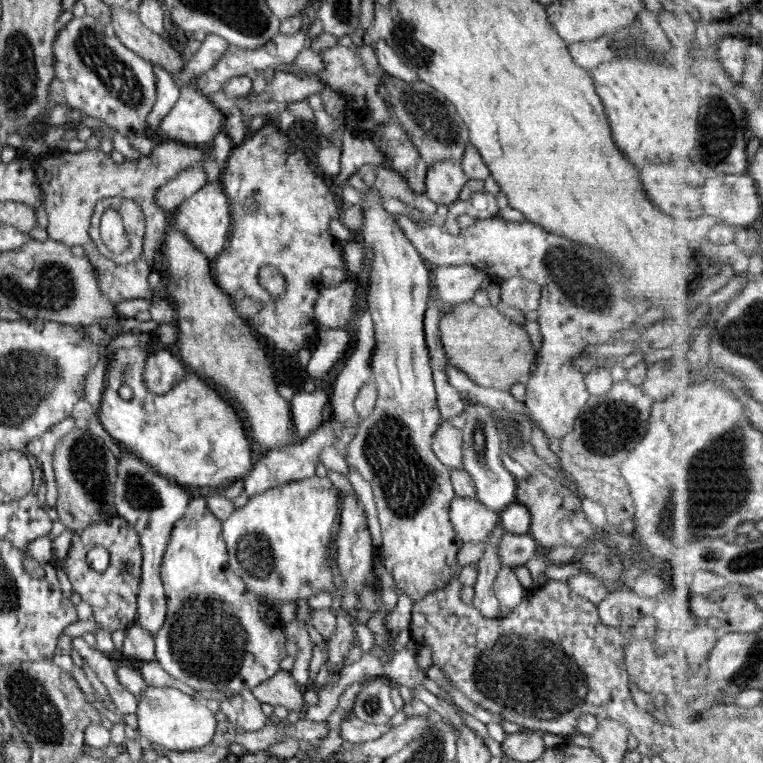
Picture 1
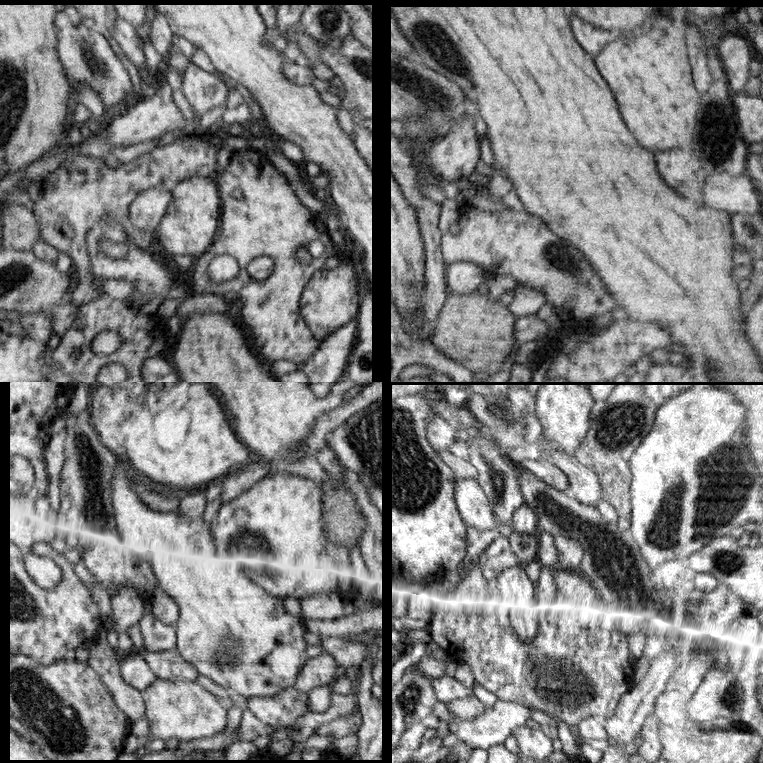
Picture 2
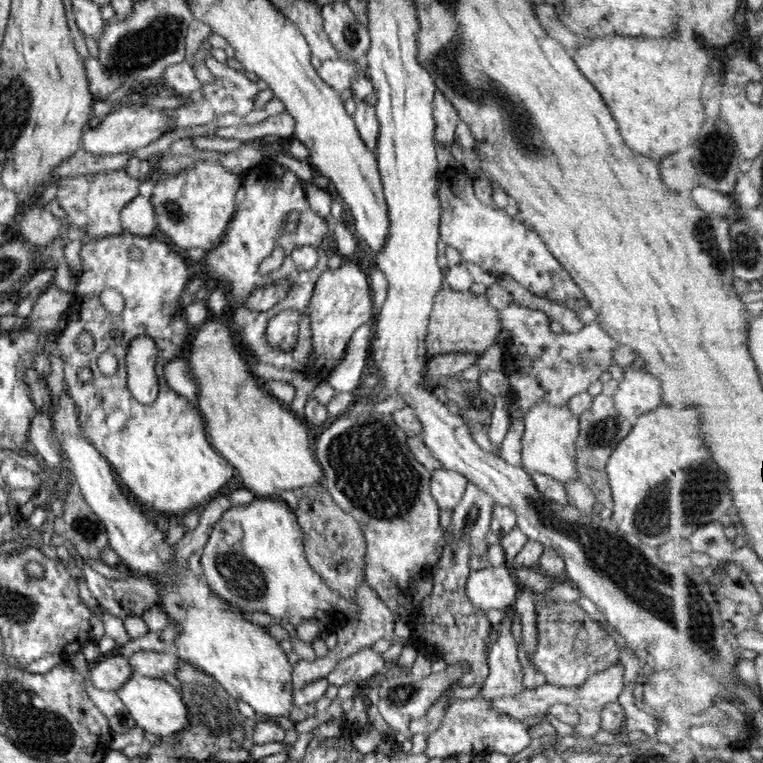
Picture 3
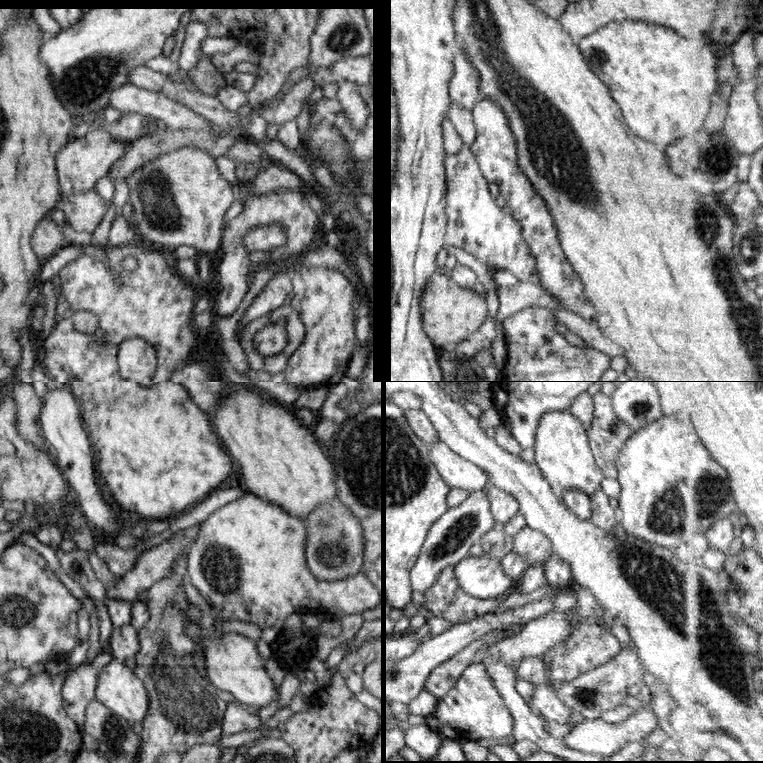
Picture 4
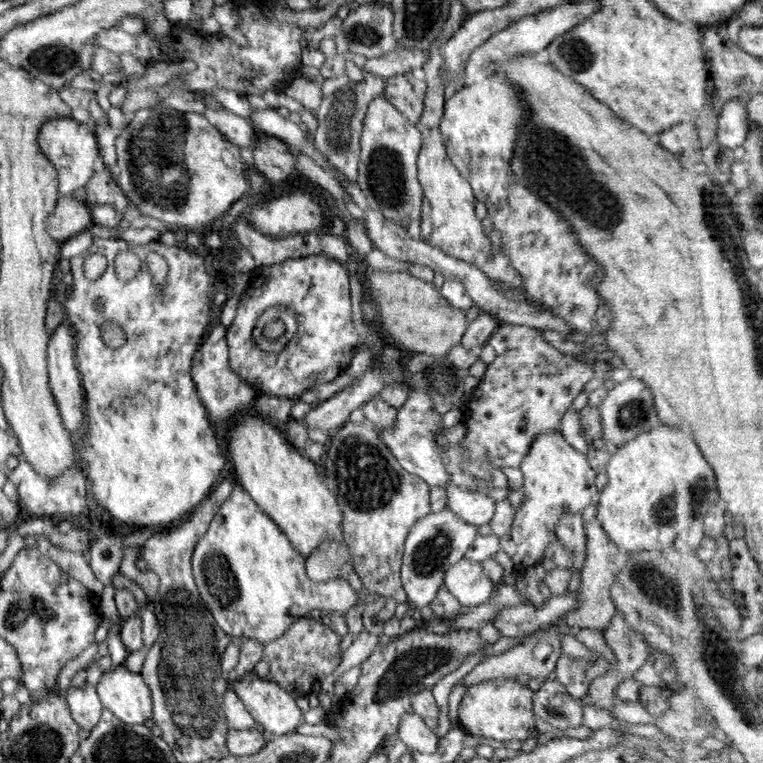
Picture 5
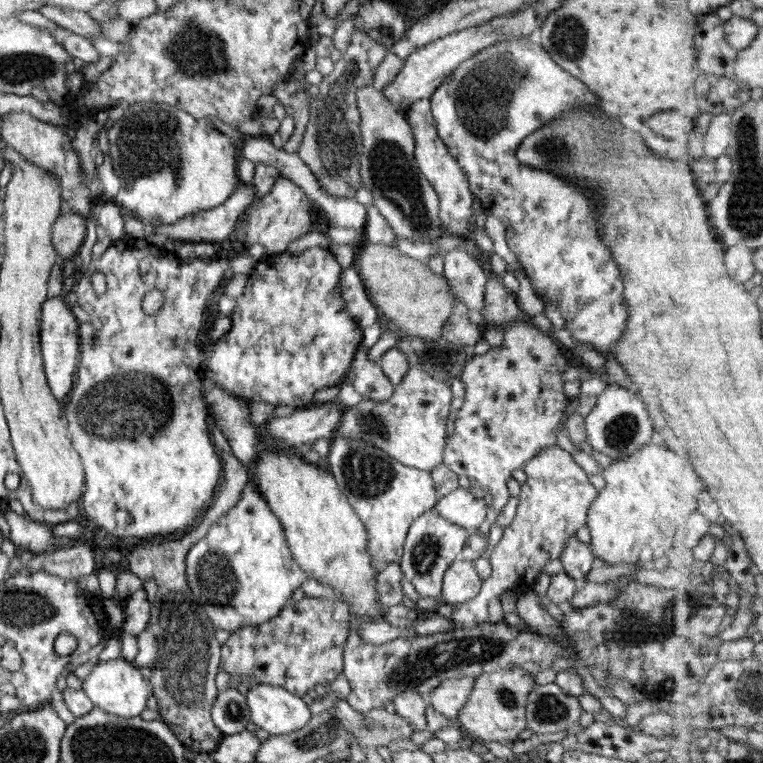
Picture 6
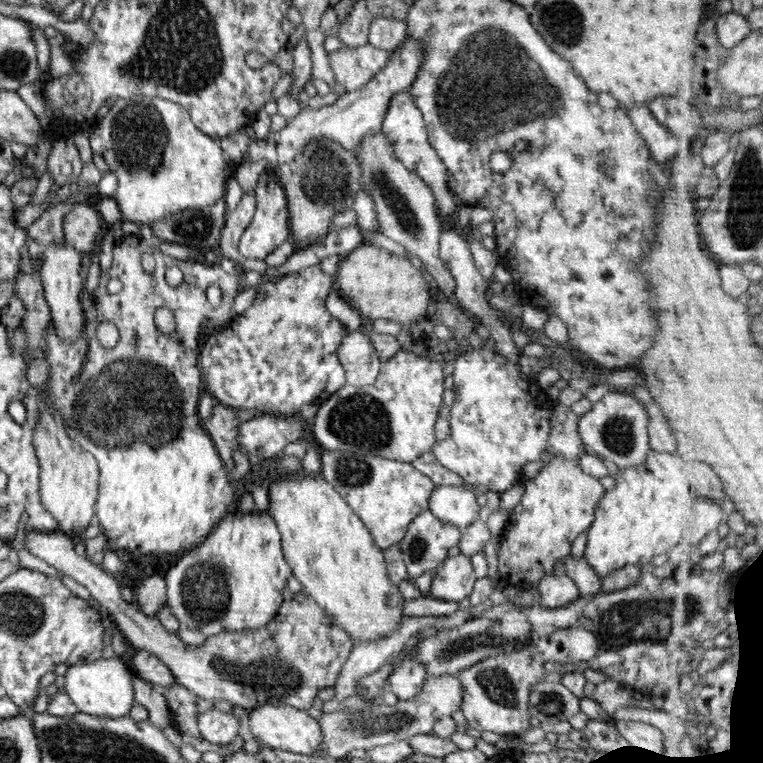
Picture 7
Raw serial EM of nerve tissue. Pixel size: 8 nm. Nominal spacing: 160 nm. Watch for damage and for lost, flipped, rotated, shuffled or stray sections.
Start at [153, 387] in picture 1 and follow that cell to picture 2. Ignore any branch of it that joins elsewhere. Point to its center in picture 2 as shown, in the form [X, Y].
[158, 373]

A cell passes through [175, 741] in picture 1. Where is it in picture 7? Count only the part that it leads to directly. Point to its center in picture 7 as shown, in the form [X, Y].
[104, 689]

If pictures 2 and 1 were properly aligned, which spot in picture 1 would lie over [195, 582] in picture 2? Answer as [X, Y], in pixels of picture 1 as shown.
[181, 586]

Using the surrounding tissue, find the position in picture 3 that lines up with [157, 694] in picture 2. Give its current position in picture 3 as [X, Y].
[144, 698]

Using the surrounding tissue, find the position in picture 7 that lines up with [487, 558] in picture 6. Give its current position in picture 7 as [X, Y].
[490, 554]

